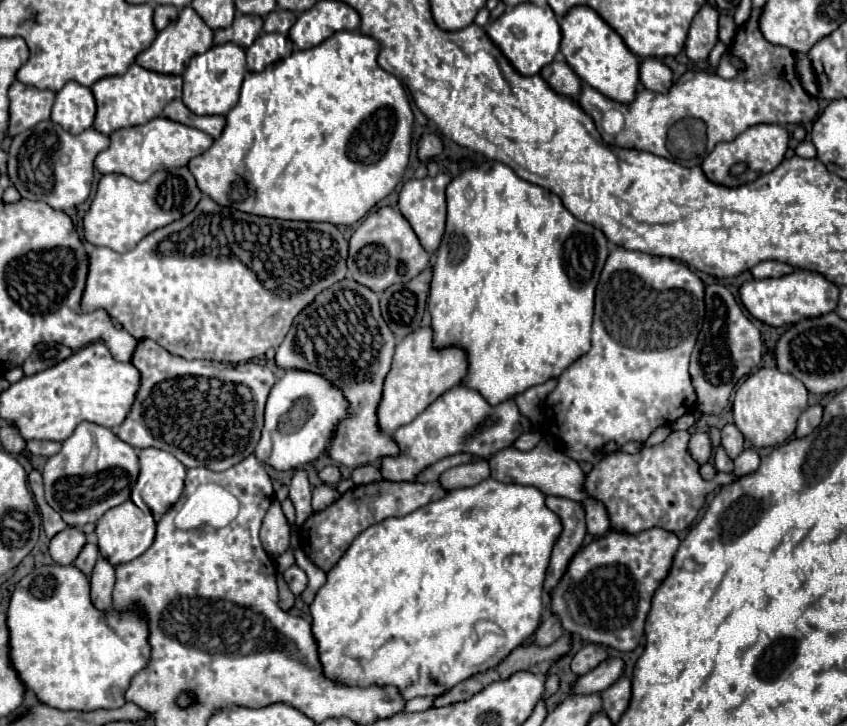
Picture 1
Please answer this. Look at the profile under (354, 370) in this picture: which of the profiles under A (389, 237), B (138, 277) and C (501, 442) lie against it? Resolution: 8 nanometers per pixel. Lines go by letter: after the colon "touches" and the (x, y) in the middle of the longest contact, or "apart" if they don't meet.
A: touches (363, 284)
B: touches (306, 305)
C: touches (392, 456)

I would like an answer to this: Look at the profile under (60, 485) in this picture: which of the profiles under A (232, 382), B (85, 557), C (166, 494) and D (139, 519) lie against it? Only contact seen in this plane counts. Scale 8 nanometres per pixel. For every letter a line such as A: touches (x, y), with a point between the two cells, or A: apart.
A: touches (124, 441)
B: apart
C: touches (139, 467)
D: touches (111, 508)

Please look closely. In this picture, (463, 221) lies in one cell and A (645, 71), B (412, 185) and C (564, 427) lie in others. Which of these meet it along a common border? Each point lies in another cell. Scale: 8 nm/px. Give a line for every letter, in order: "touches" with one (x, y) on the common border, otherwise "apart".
A: apart
B: touches (445, 215)
C: touches (593, 316)

